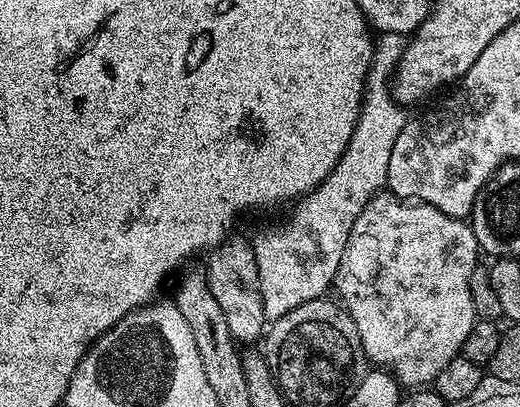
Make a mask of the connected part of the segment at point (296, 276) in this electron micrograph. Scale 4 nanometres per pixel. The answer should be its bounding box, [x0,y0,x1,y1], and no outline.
[254,33,406,322]

